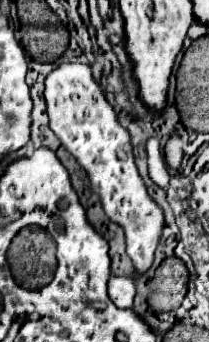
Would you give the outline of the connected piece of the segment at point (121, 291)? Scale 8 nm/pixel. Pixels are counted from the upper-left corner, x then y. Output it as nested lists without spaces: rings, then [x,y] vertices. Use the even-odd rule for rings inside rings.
[[[118,277],[118,279],[108,281],[108,295],[114,301],[114,305],[120,309],[132,307],[134,293],[136,293],[136,287],[134,287],[132,277]]]

